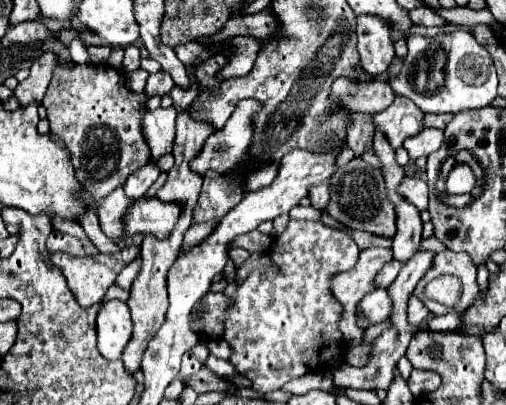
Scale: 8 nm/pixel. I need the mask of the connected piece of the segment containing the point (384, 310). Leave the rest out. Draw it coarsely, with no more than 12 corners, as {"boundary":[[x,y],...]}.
{"boundary":[[385,289],[365,295],[357,313],[365,309],[369,325],[377,325],[391,313]]}

